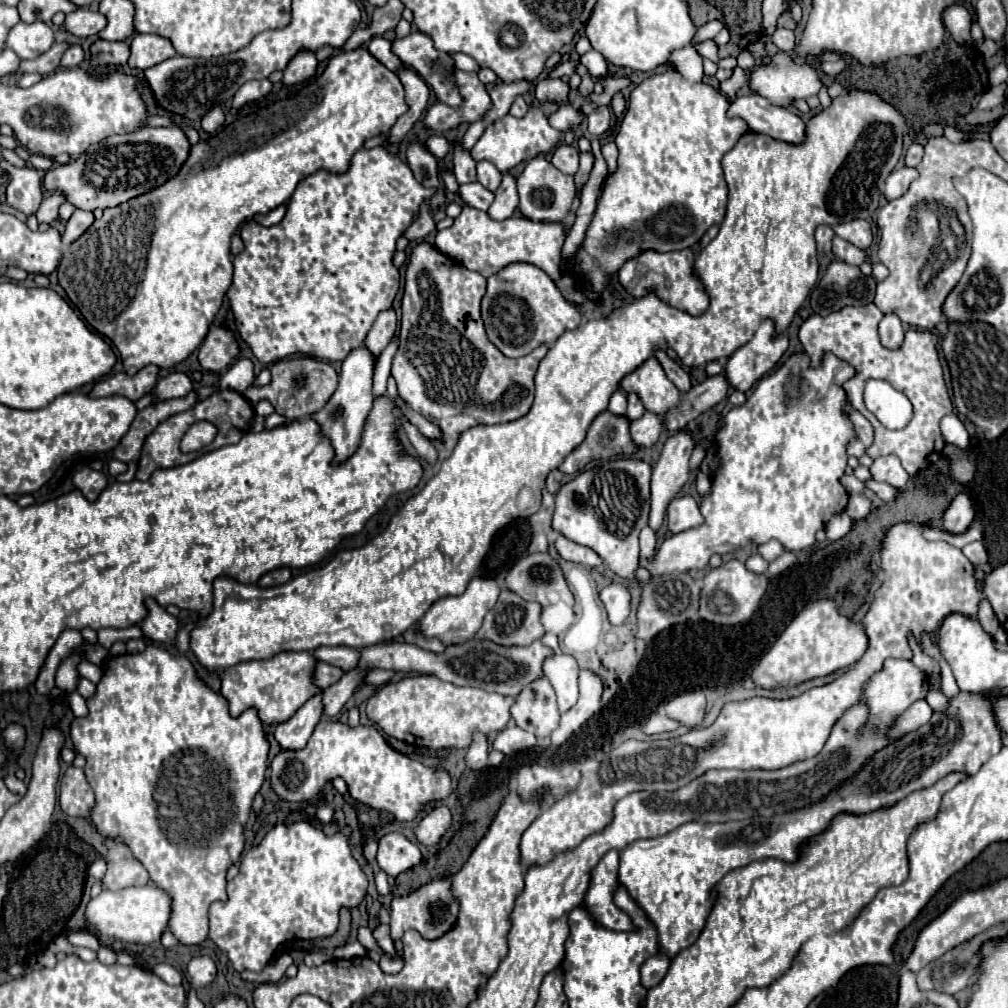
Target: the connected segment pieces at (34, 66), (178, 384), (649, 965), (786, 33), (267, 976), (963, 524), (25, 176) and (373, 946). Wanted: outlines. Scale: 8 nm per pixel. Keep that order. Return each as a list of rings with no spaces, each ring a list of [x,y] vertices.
[[[55,42],[45,54],[37,56],[35,60],[21,60],[21,66],[19,66],[19,74],[25,74],[25,72],[39,72],[43,76],[51,74],[57,70],[59,62],[61,62],[61,56],[63,52],[69,48],[67,42]]]
[[[173,372],[165,378],[161,378],[153,392],[155,392],[157,400],[171,400],[171,398],[185,398],[191,390],[193,390],[191,380],[181,372]]]
[[[659,952],[659,954],[651,956],[643,964],[643,968],[641,968],[641,982],[643,982],[643,986],[645,988],[657,986],[665,978],[669,966],[671,966],[671,958],[665,952]]]
[[[777,28],[771,36],[773,44],[779,48],[779,50],[793,50],[795,48],[795,34],[793,30],[789,28]]]
[[[283,954],[275,960],[271,960],[261,972],[252,972],[251,970],[245,970],[241,972],[241,978],[243,980],[249,980],[249,982],[255,982],[255,984],[265,984],[265,982],[279,982],[283,976],[285,976],[285,970],[287,966],[291,966],[293,960],[289,954]]]
[[[959,494],[945,510],[945,530],[965,532],[969,528],[969,524],[973,522],[973,518],[975,518],[975,512],[973,512],[973,504],[971,504],[969,496]]]
[[[13,168],[11,180],[7,184],[7,204],[29,214],[35,214],[39,202],[43,200],[41,176],[35,168]]]
[[[359,928],[359,942],[367,948],[367,950],[373,950],[377,954],[383,954],[379,942],[373,938],[373,932],[369,928]]]

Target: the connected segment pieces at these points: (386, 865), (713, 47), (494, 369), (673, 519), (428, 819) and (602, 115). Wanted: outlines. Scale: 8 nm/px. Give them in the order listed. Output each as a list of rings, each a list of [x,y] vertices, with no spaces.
[[[393,832],[379,840],[377,862],[387,876],[397,878],[401,872],[405,872],[421,862],[421,850],[407,836]]]
[[[715,40],[699,42],[699,44],[695,46],[695,50],[697,50],[697,52],[699,52],[699,56],[703,56],[703,58],[709,58],[709,60],[713,60],[713,62],[719,62],[719,58],[717,58],[717,44],[715,44]]]
[[[429,244],[415,246],[405,274],[405,296],[401,306],[401,330],[399,330],[399,350],[393,360],[391,374],[397,380],[399,396],[423,416],[431,418],[441,430],[443,440],[433,442],[439,454],[449,454],[457,444],[461,432],[479,424],[501,424],[525,416],[531,410],[535,394],[535,372],[541,358],[547,354],[547,346],[535,348],[523,358],[507,358],[501,354],[487,338],[481,320],[481,298],[485,294],[485,278],[479,272],[471,272],[465,266],[455,264],[437,248]]]
[[[691,496],[673,498],[671,506],[667,510],[667,524],[669,524],[669,530],[673,534],[679,534],[679,532],[685,532],[689,528],[701,526],[703,524],[703,516],[699,512],[697,502]]]
[[[435,806],[417,826],[415,836],[421,844],[425,846],[433,846],[439,842],[439,838],[447,832],[447,828],[451,826],[451,812],[445,806]]]
[[[606,106],[594,110],[587,116],[589,132],[596,136],[603,136],[610,128],[611,115]]]

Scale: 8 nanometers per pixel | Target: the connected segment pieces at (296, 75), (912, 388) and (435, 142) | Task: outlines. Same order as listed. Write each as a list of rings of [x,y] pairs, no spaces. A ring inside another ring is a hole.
[[[309,50],[297,52],[283,70],[283,84],[297,84],[311,78],[317,70],[317,58]]]
[[[845,306],[843,310],[829,314],[829,316],[817,316],[813,314],[809,320],[803,322],[799,330],[799,340],[803,344],[803,350],[811,356],[813,366],[819,366],[823,352],[833,352],[837,358],[847,360],[855,366],[857,374],[847,382],[845,390],[849,394],[849,402],[853,408],[857,408],[873,426],[875,426],[875,442],[871,444],[871,450],[867,454],[871,458],[897,454],[903,462],[903,468],[909,474],[917,474],[937,462],[941,458],[945,440],[939,430],[939,420],[945,414],[953,412],[953,404],[943,380],[943,368],[941,358],[937,352],[937,338],[931,332],[915,332],[909,330],[905,334],[905,344],[899,350],[887,350],[879,342],[877,334],[877,306]],[[879,378],[891,382],[893,388],[905,392],[905,396],[913,404],[913,418],[903,430],[889,430],[885,428],[863,404],[863,388],[865,380]]]
[[[431,136],[425,144],[439,160],[443,160],[447,156],[447,152],[451,150],[451,144],[449,144],[449,140],[445,136]]]

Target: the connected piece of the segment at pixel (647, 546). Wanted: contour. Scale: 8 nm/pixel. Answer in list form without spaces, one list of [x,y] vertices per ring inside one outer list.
[[[645,526],[643,530],[641,530],[641,558],[645,558],[645,560],[653,560],[653,556],[655,556],[655,532],[649,528],[649,526]]]

